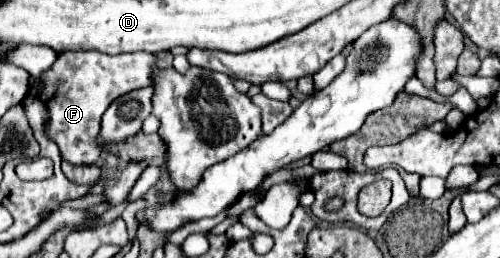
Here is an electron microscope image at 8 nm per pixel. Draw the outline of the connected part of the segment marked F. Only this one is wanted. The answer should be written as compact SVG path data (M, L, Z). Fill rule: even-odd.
M77 52L77 54L61 54L59 62L71 60L71 68L57 72L57 64L55 70L51 70L51 74L43 74L43 92L41 92L41 100L47 102L49 108L49 122L47 122L47 134L49 138L59 146L61 156L71 162L71 164L95 164L99 160L99 146L95 146L95 138L99 136L99 124L101 124L101 116L103 112L109 108L109 104L143 86L151 84L151 70L155 68L155 56L153 54L143 54L143 52L131 52L131 54L119 54L119 56L109 56L109 54L99 54L99 52Z

